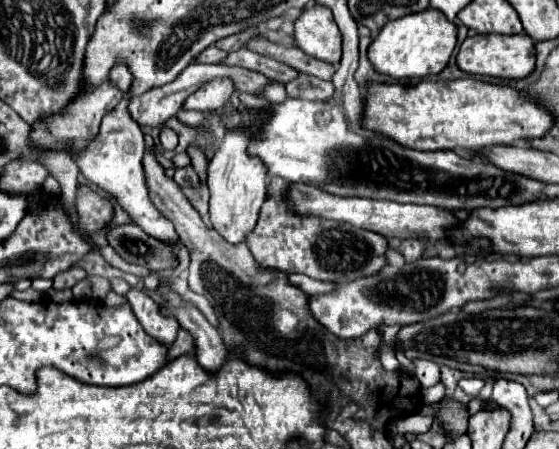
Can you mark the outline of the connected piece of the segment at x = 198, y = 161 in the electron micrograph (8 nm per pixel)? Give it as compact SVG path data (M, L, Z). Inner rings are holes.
M191 143L187 153L191 157L191 165L198 174L200 181L206 184L208 161L202 150L196 143Z

